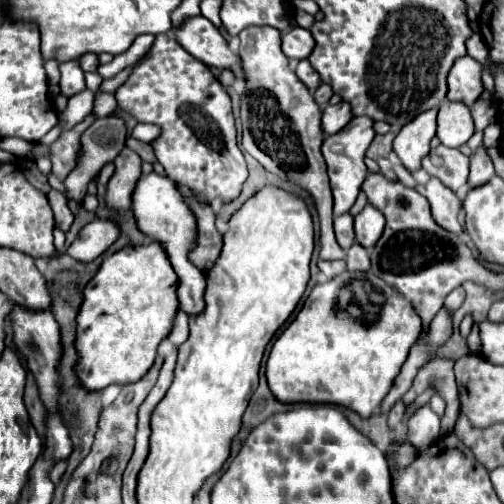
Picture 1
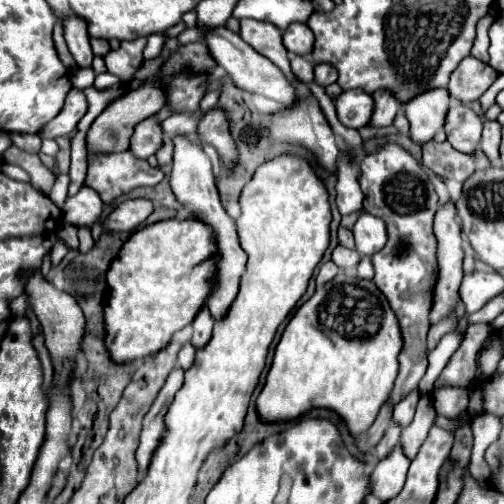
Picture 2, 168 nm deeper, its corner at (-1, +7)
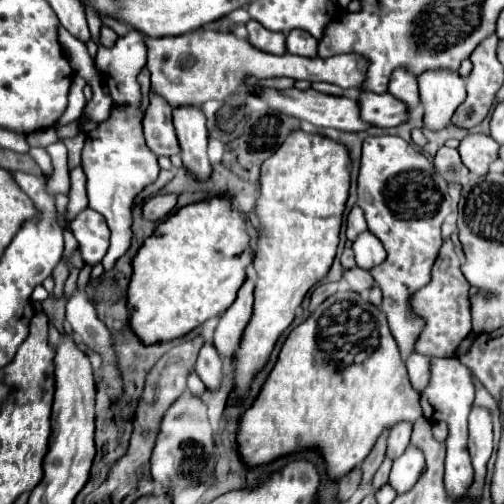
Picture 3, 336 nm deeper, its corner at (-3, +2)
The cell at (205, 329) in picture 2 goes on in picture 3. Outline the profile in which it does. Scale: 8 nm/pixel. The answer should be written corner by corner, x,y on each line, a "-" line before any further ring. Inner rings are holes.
205,343
203,349
199,351
199,359
197,359
197,367
195,367
197,375
201,377
201,381
205,383
205,387
215,393
221,387
221,357
219,353
213,349
211,343

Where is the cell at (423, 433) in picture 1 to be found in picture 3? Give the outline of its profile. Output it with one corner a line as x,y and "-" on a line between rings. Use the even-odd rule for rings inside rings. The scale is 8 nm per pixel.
409,445
407,451
397,461
393,461
389,485
399,495
403,495
403,493
413,489
415,481
419,481
419,477
423,475
423,469
425,469
425,457
423,457
423,453
417,447

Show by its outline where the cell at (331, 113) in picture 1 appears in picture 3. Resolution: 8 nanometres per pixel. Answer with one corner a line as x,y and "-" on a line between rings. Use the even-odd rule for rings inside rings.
361,91
359,103
361,103
361,117
377,127
397,127
409,119
407,105
391,97
391,93
377,95
371,91

